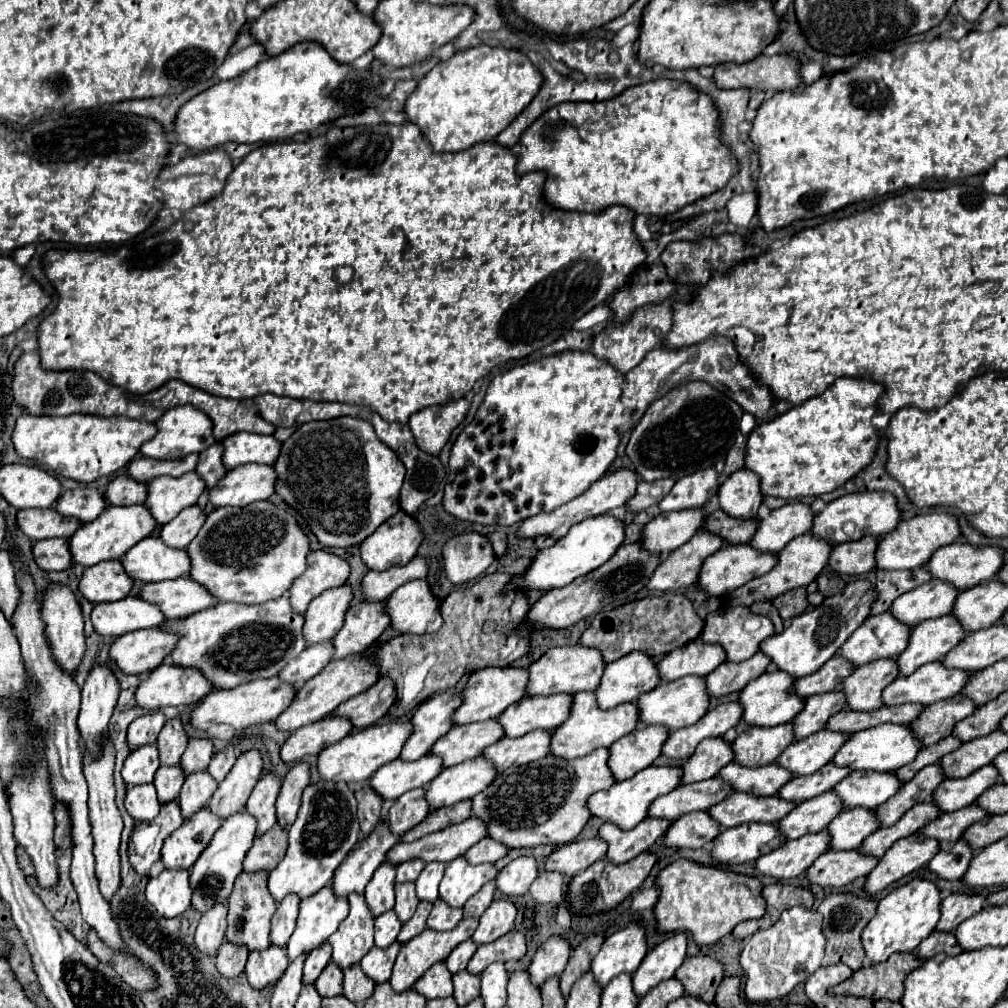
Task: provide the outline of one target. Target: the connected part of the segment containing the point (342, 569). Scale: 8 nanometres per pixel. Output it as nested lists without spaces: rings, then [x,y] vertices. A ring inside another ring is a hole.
[[[324,550],[310,552],[306,572],[298,580],[294,580],[294,584],[288,590],[292,610],[304,614],[312,598],[316,598],[328,588],[342,586],[348,580],[348,574],[350,566],[346,564],[346,560]]]

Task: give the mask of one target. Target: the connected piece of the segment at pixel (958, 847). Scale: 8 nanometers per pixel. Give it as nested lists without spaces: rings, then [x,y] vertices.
[[[958,840],[950,850],[940,850],[928,864],[926,868],[936,874],[938,878],[944,878],[944,880],[958,880],[968,864],[970,864],[970,858],[974,856],[974,852],[968,848],[966,842]]]

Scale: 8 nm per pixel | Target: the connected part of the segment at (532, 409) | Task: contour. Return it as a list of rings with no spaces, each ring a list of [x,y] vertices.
[[[566,350],[566,352],[546,356],[546,358],[522,364],[522,366],[514,366],[514,368],[506,370],[504,374],[496,376],[488,386],[484,402],[476,410],[476,416],[474,416],[476,420],[470,422],[466,428],[462,428],[462,432],[458,434],[458,438],[450,450],[450,474],[448,474],[448,480],[444,486],[444,498],[442,498],[444,510],[458,520],[466,520],[466,522],[474,522],[474,524],[512,526],[530,516],[548,514],[548,512],[556,510],[558,506],[566,504],[568,500],[572,500],[574,496],[580,496],[586,488],[590,488],[590,484],[594,484],[598,478],[604,476],[604,472],[616,458],[616,448],[618,448],[620,436],[616,434],[616,420],[612,418],[612,410],[614,410],[616,402],[620,400],[622,384],[624,384],[624,376],[620,372],[616,372],[610,364],[594,358],[592,352],[578,352],[578,350]]]

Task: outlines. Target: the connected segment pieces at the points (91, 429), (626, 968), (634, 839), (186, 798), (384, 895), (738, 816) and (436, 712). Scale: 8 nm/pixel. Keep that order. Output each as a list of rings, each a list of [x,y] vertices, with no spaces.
[[[20,414],[18,424],[12,432],[12,444],[18,456],[36,460],[38,464],[46,464],[50,470],[62,474],[64,478],[88,484],[124,468],[136,456],[140,446],[154,434],[156,424],[124,416],[98,418],[72,414],[66,418],[48,418]]]
[[[632,922],[626,928],[608,936],[600,952],[592,960],[592,974],[600,988],[620,974],[634,974],[646,956],[646,936],[644,926]]]
[[[646,818],[636,828],[624,832],[624,830],[616,828],[614,824],[606,822],[600,826],[598,836],[602,840],[606,840],[606,844],[608,844],[606,858],[614,864],[624,864],[624,862],[632,860],[634,856],[642,854],[644,850],[648,850],[668,830],[668,826],[670,826],[668,820]]]
[[[206,770],[186,776],[186,782],[184,782],[182,792],[178,796],[178,806],[182,810],[182,818],[190,820],[192,814],[206,808],[206,804],[208,804],[210,796],[214,794],[216,786],[218,784],[214,782],[214,778]]]
[[[384,862],[378,868],[378,872],[374,872],[370,884],[366,886],[364,898],[374,918],[394,908],[394,876],[396,876],[396,866]]]
[[[734,792],[726,800],[722,800],[720,804],[708,808],[706,812],[722,828],[734,828],[734,826],[740,826],[740,824],[746,824],[746,822],[776,824],[794,806],[796,806],[794,802],[786,802],[778,796],[756,798],[756,796],[750,796],[750,794],[744,794],[744,792]]]
[[[434,694],[424,700],[410,718],[412,734],[400,752],[400,760],[418,760],[426,756],[432,744],[450,730],[450,714],[458,708],[460,698],[456,694]]]

